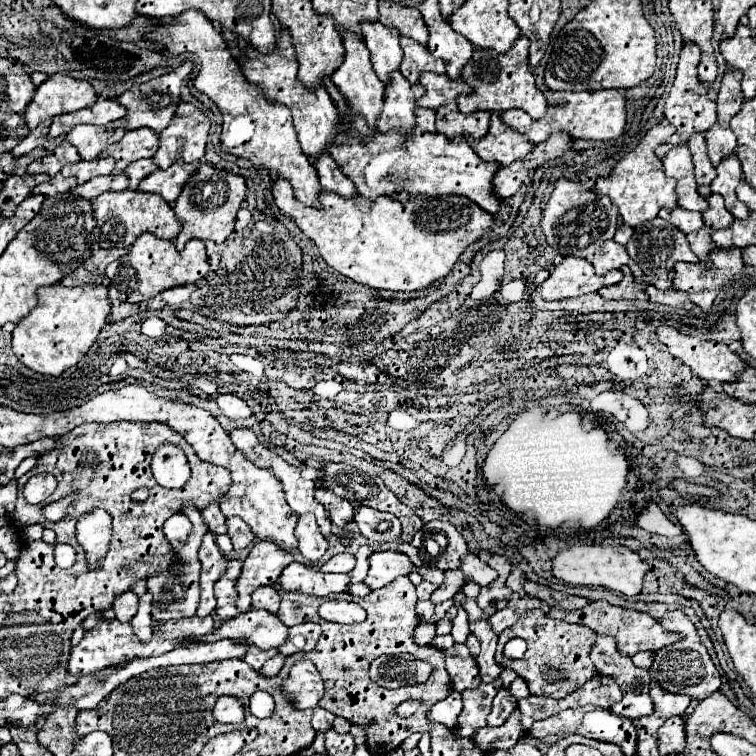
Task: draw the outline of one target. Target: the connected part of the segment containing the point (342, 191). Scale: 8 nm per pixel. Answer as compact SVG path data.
M324 153L322 157L318 157L318 161L312 161L316 171L318 171L318 177L320 177L320 185L324 191L332 191L332 193L338 193L340 197L346 197L346 199L352 199L358 195L354 183L350 177L346 177L338 165L334 163L334 159L330 157L330 153Z

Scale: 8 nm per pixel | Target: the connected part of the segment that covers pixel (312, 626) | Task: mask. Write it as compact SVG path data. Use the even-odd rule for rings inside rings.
M300 623L290 627L288 631L288 641L278 647L278 651L286 657L297 652L308 653L316 647L316 641L320 637L322 629L318 623Z

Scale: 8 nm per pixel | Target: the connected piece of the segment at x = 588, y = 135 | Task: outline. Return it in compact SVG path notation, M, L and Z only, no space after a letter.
M618 89L602 91L546 91L548 113L542 119L530 119L522 109L510 109L502 113L502 121L518 133L524 133L532 143L546 141L552 133L566 131L574 139L616 139L622 135L626 125L626 99Z

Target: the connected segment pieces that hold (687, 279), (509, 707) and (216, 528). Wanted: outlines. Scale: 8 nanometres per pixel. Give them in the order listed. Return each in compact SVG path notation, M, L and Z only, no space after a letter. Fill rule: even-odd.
M716 249L710 255L710 267L698 267L698 263L674 265L674 289L688 293L690 301L702 311L710 311L720 289L744 269L740 249Z
M502 687L492 701L492 711L488 715L488 725L502 725L514 709L516 709L514 695L510 695L510 691Z
M210 503L210 505L202 511L202 517L204 517L204 521L208 523L208 527L210 527L212 533L226 533L226 529L228 529L226 517L222 515L218 503Z

